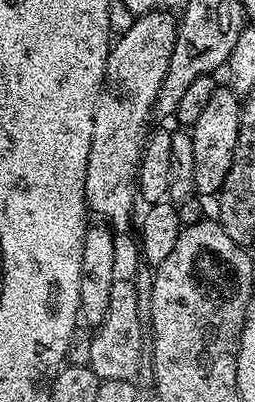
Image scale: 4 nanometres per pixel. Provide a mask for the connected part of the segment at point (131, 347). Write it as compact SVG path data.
M114 279L111 286L111 295L107 301L107 314L103 322L92 333L89 340L89 360L87 367L98 376L100 380L133 380L138 371L143 357L144 346L147 340L141 337L143 323L140 320L137 305L136 290L133 280Z

